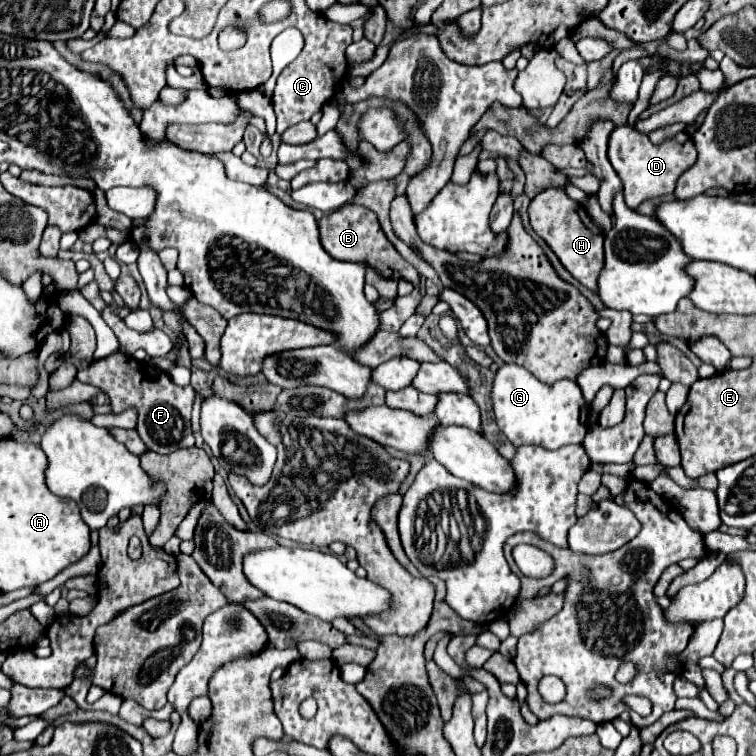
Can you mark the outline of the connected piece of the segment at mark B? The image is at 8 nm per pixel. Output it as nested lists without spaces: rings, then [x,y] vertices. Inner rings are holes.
[[[345,204],[339,210],[333,210],[331,214],[319,220],[319,232],[321,232],[323,248],[333,258],[343,260],[343,262],[361,262],[377,270],[387,280],[407,280],[413,286],[419,286],[417,270],[411,264],[407,264],[401,258],[401,254],[395,250],[395,246],[387,240],[377,220],[377,214],[373,210],[359,204]]]

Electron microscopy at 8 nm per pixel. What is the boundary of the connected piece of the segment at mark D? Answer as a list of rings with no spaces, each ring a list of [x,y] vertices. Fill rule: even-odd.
[[[623,124],[617,126],[609,136],[609,162],[623,180],[625,204],[631,210],[637,210],[639,204],[657,196],[669,196],[675,190],[677,178],[697,160],[697,150],[689,134],[681,132],[673,140],[667,140],[659,146],[651,144],[649,136],[639,134],[635,128]]]

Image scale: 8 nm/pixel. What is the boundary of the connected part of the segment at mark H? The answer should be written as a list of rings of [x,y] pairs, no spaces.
[[[547,188],[531,200],[529,220],[533,230],[551,246],[573,278],[597,292],[597,276],[601,274],[601,264],[605,262],[603,232],[593,224],[587,210],[579,202],[571,200],[563,188]]]

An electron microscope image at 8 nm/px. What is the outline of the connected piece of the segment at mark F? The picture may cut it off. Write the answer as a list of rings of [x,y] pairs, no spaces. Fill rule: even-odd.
[[[117,350],[105,358],[91,362],[85,368],[85,380],[99,386],[111,400],[113,414],[121,414],[127,408],[137,410],[137,434],[145,446],[157,454],[171,454],[179,448],[193,448],[195,438],[191,434],[191,406],[195,390],[191,386],[177,386],[167,372],[157,372],[151,364],[133,364],[125,352]]]

